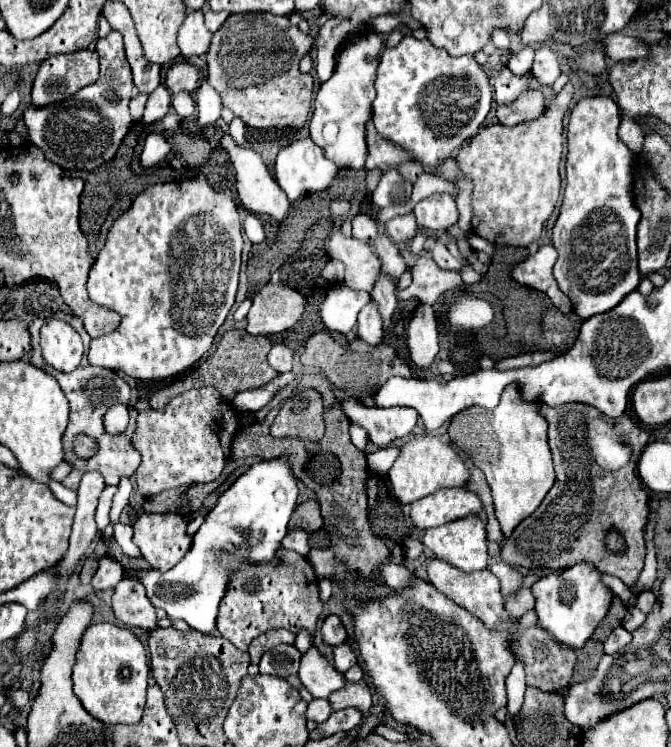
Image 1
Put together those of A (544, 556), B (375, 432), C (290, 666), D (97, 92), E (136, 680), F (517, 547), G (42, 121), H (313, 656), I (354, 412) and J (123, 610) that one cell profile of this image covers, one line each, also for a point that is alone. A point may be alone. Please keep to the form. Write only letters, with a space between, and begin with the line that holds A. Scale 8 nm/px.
A F
B I
C
D G
E
H
J

